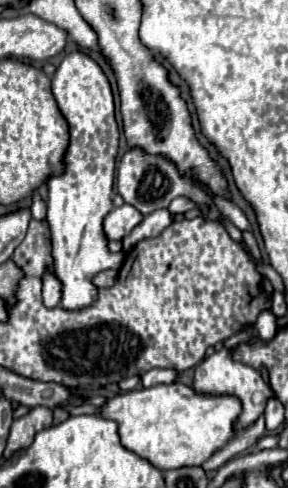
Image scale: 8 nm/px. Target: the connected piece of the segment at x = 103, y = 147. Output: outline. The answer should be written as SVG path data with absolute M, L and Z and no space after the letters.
M74 51L64 57L64 61L58 65L54 79L52 79L52 93L56 97L56 103L60 111L64 113L68 125L70 125L70 147L66 151L64 163L66 171L58 177L48 179L48 227L52 235L52 269L54 275L62 283L62 299L60 307L68 311L78 311L88 305L92 305L98 297L98 287L92 283L92 279L106 269L120 269L122 259L118 253L110 253L108 239L102 227L104 217L112 209L112 187L114 187L114 169L119 149L120 129L114 117L114 97L112 89L104 71L100 65L90 59L88 55Z

